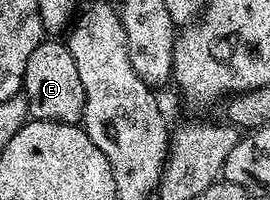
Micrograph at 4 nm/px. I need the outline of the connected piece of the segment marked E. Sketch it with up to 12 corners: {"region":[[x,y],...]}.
{"region":[[66,41],[25,64],[22,97],[40,122],[82,123],[85,87]]}

